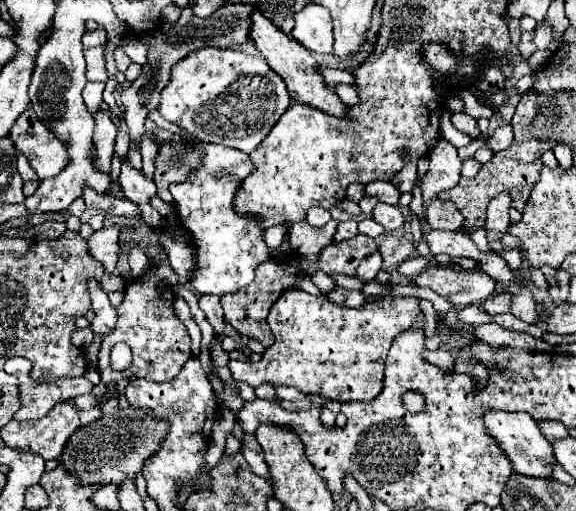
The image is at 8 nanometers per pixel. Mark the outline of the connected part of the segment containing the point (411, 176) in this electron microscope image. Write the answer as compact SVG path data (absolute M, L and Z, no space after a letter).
M405 165L405 167L391 179L391 183L393 183L397 189L401 189L401 191L411 191L413 185L415 185L415 181L417 181L417 175L415 175L415 167L413 167L413 165Z

